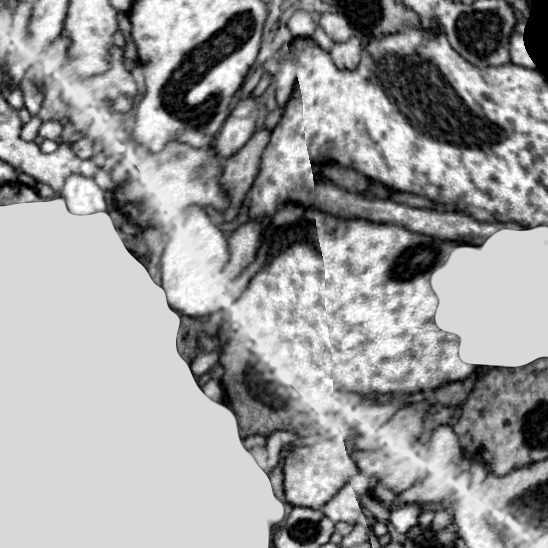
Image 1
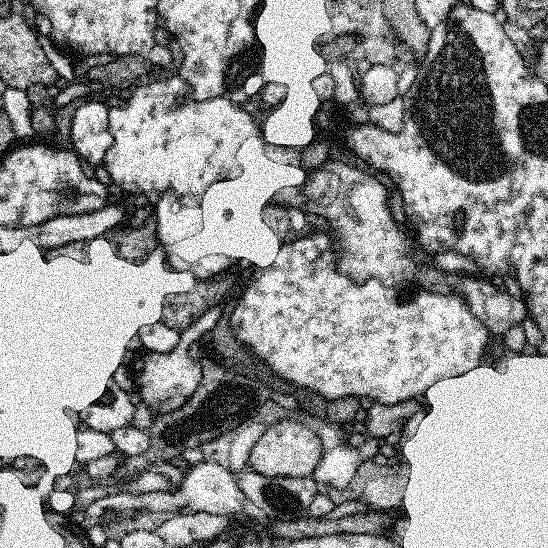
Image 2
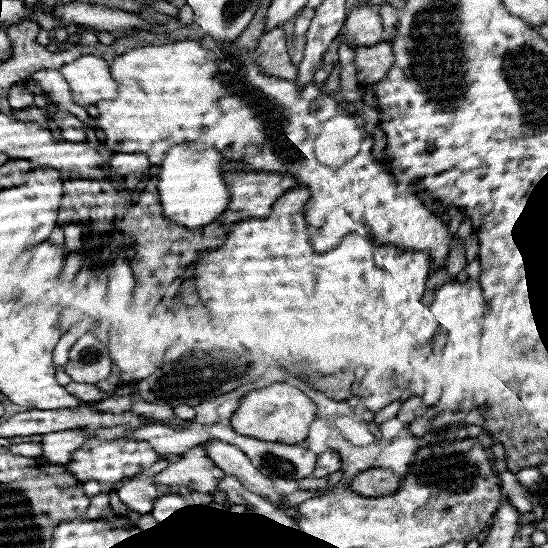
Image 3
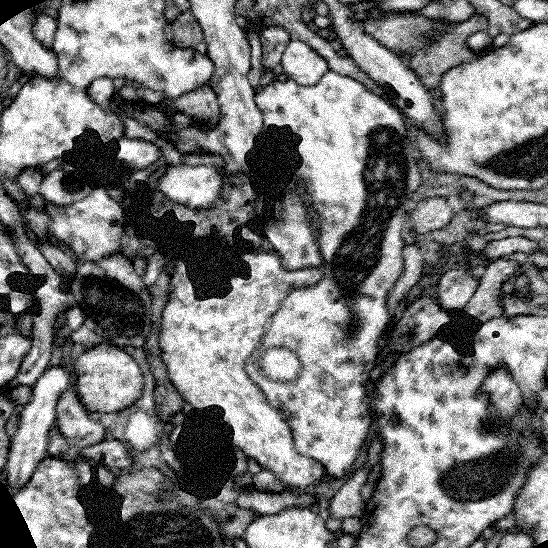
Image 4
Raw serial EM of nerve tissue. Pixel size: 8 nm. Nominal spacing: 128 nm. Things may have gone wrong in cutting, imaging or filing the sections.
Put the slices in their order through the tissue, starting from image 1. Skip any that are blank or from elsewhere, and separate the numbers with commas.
1, 2, 3, 4

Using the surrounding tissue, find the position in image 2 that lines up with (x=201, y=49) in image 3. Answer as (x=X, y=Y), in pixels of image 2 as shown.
(x=186, y=78)

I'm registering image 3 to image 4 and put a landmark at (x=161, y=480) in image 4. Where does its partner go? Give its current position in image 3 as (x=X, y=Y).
(x=385, y=436)

